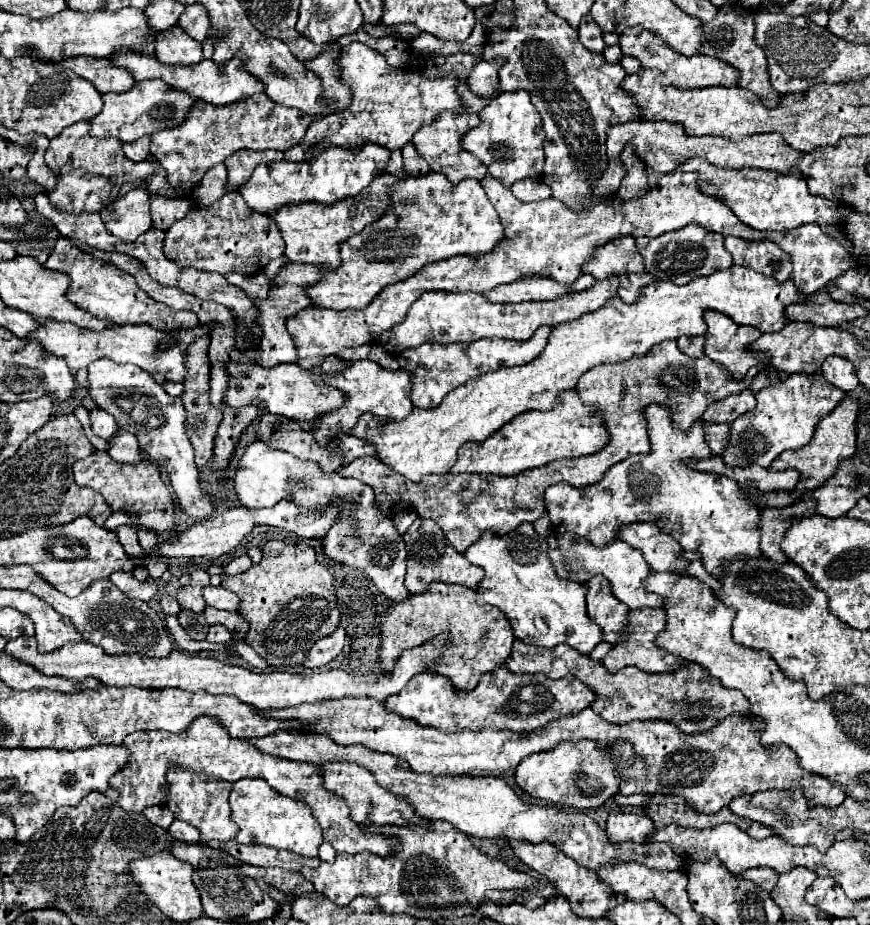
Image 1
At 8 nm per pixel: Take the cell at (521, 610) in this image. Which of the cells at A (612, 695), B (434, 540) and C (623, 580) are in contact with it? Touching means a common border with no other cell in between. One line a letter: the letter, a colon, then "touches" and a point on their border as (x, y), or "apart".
A: touches (552, 647)
B: touches (475, 565)
C: touches (554, 569)

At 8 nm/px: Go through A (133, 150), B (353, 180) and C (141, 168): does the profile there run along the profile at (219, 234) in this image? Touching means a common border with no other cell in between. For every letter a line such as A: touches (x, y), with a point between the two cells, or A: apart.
A: apart
B: touches (249, 205)
C: apart

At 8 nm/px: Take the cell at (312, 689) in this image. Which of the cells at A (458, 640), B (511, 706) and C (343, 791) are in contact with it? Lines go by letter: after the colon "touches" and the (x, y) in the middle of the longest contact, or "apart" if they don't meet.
A: touches (405, 650)
B: touches (404, 685)
C: apart

